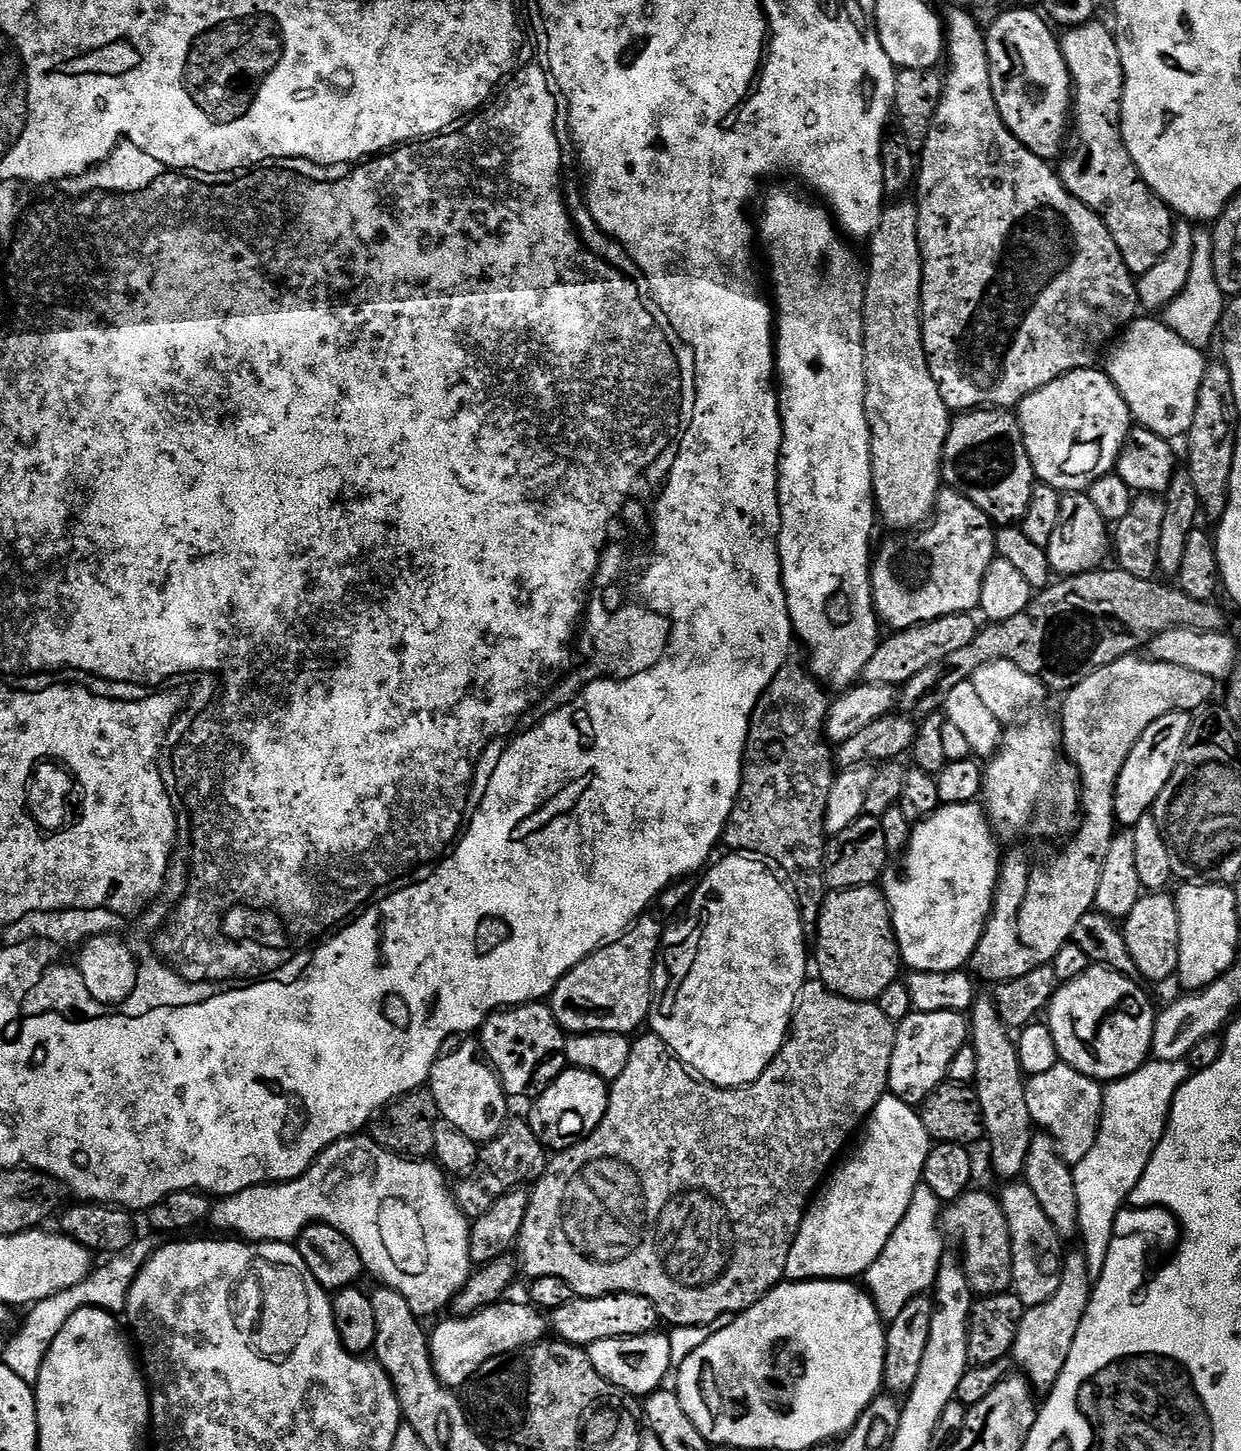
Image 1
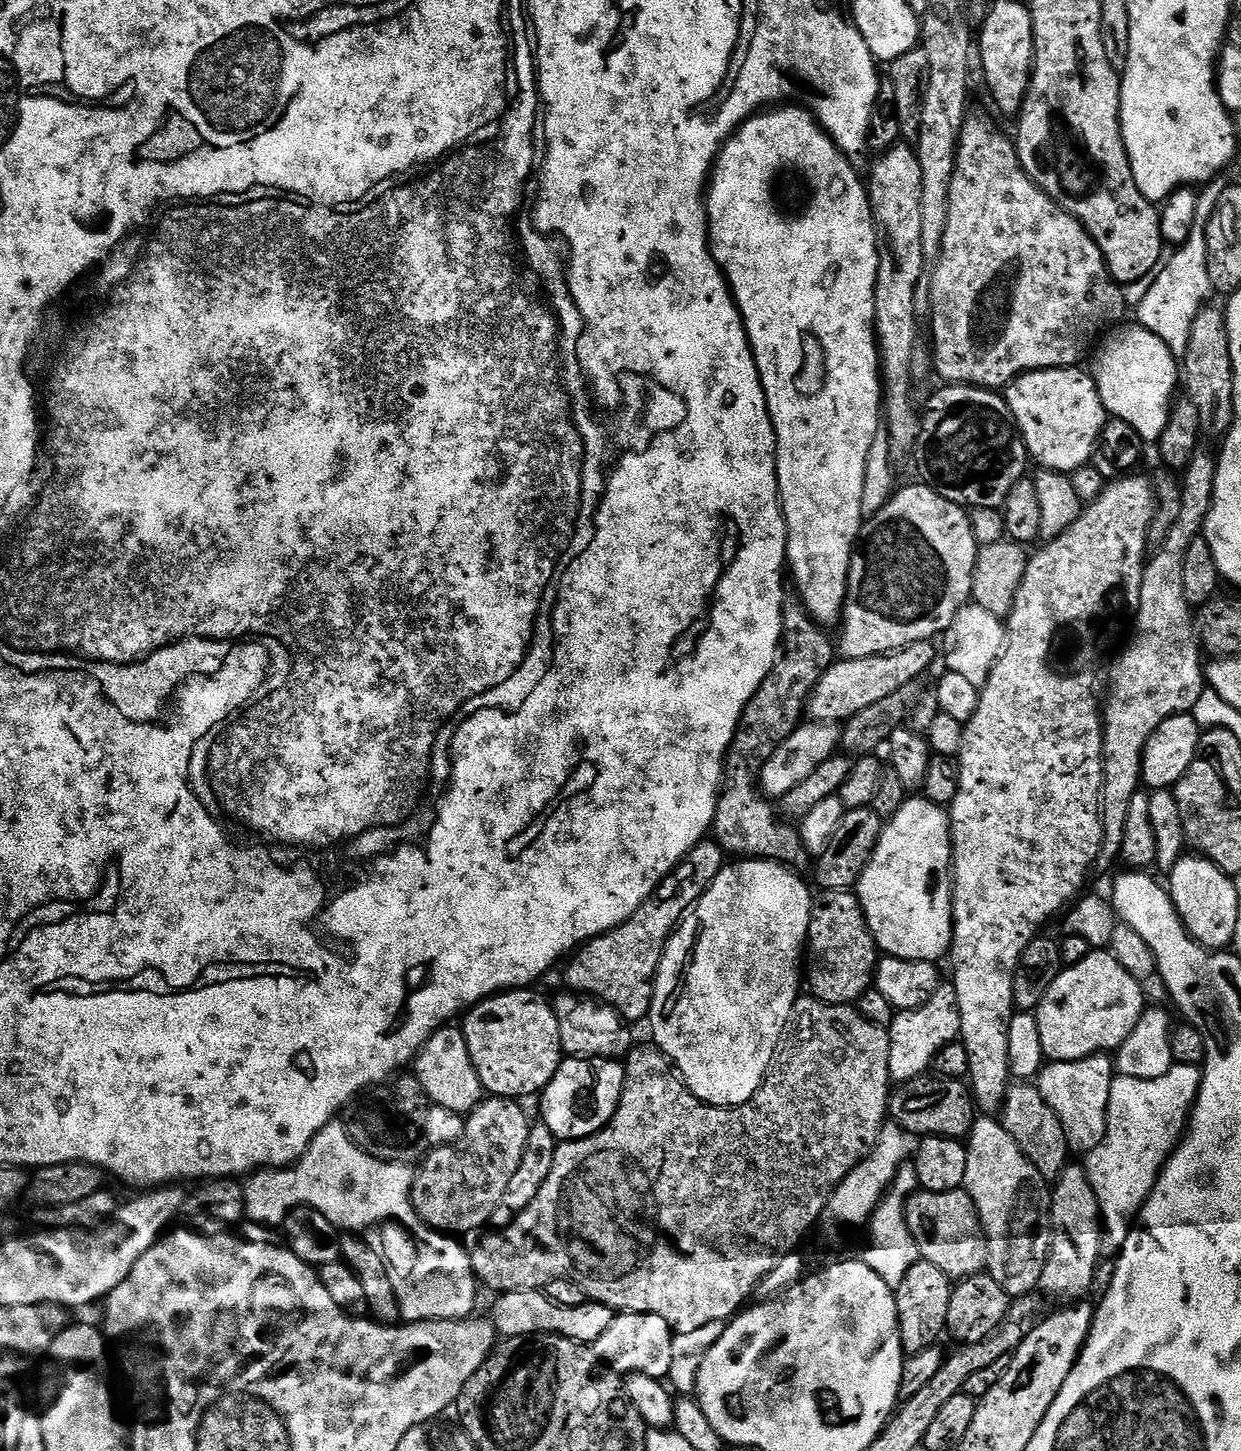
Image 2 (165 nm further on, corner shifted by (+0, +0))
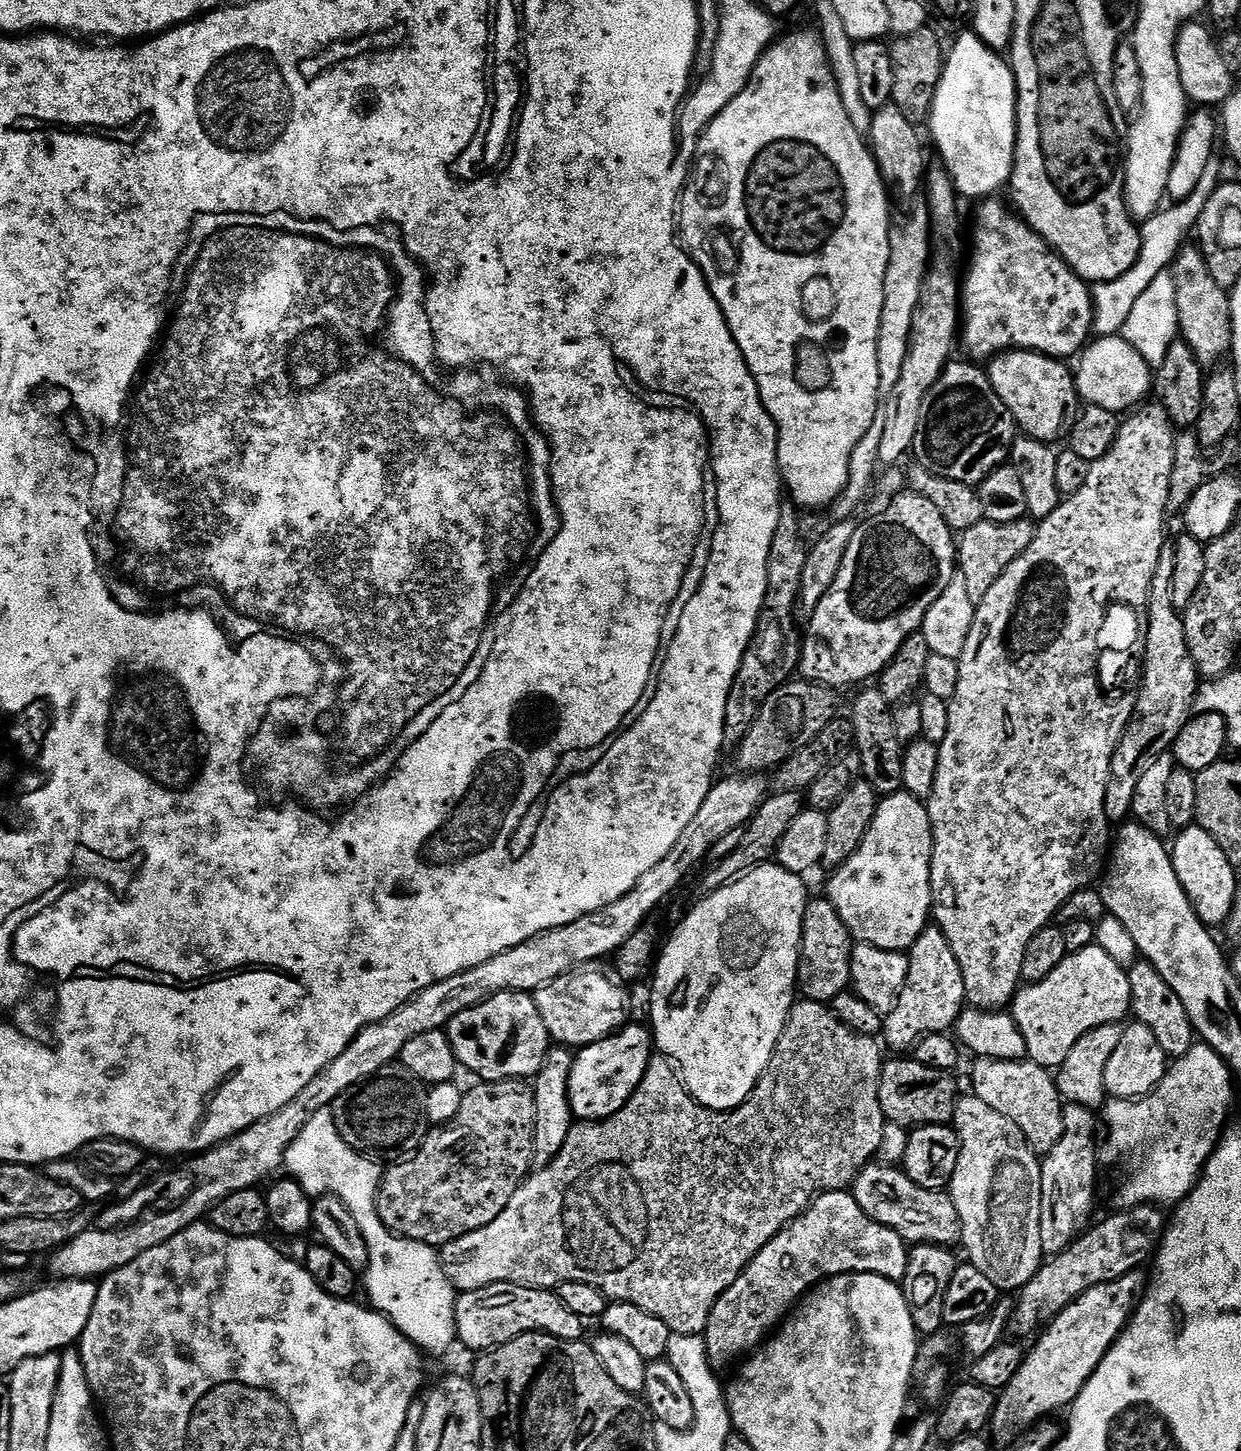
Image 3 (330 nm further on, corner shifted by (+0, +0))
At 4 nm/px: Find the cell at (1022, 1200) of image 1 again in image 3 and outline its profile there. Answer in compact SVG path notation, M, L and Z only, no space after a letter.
M961 1095L956 1101L956 1109L950 1121L960 1138L958 1166L954 1166L954 1178L950 1185L950 1195L954 1206L958 1206L958 1218L962 1222L962 1248L968 1251L967 1259L1001 1293L1012 1294L1030 1283L1046 1257L1042 1250L1042 1163L1041 1157L1032 1151L1028 1139L1010 1122L1002 1118L998 1110L986 1106L977 1096Z

